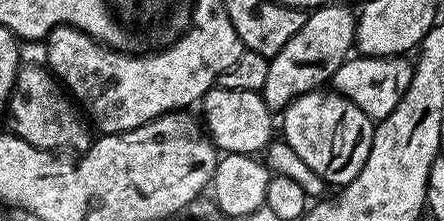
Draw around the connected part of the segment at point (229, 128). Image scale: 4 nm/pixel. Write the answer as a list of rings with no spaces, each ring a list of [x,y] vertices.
[[[215,86],[203,94],[200,101],[201,108],[201,123],[219,153],[235,152],[245,156],[262,154],[275,135],[273,132],[274,130],[276,132],[276,120],[270,117],[273,116],[272,109],[264,102],[261,92],[228,90]]]

